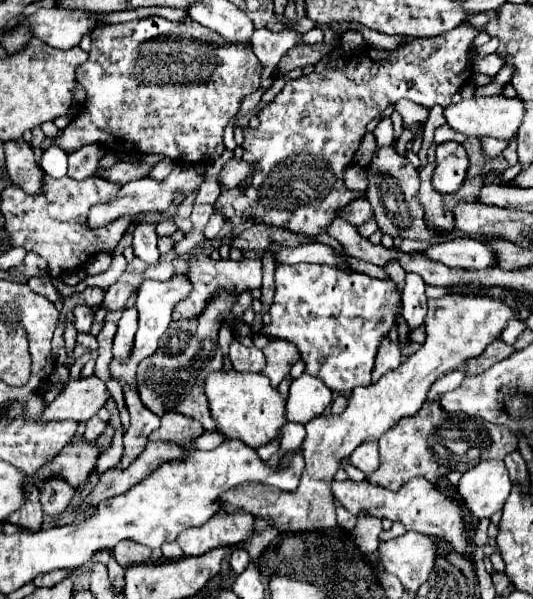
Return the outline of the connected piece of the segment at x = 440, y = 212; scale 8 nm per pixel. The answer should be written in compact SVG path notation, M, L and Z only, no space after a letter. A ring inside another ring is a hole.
M430 162L420 168L420 202L424 204L426 222L436 232L452 232L454 230L454 218L444 202L444 196L434 190L432 186L432 174L434 174L436 162Z

